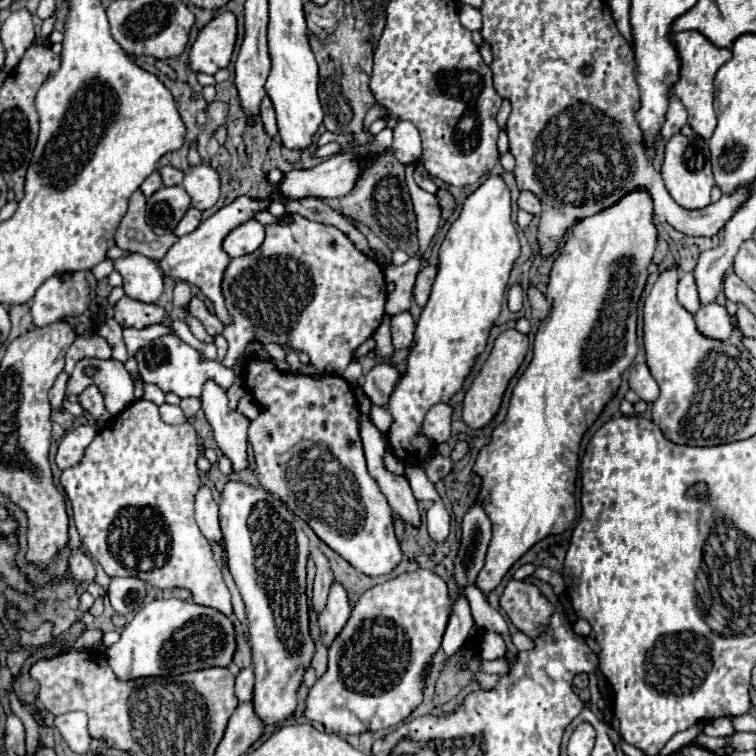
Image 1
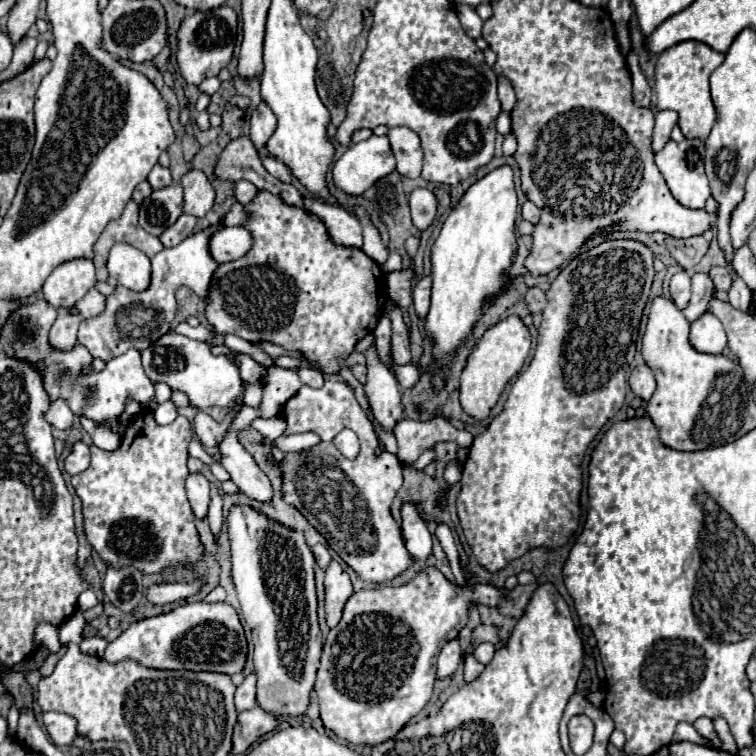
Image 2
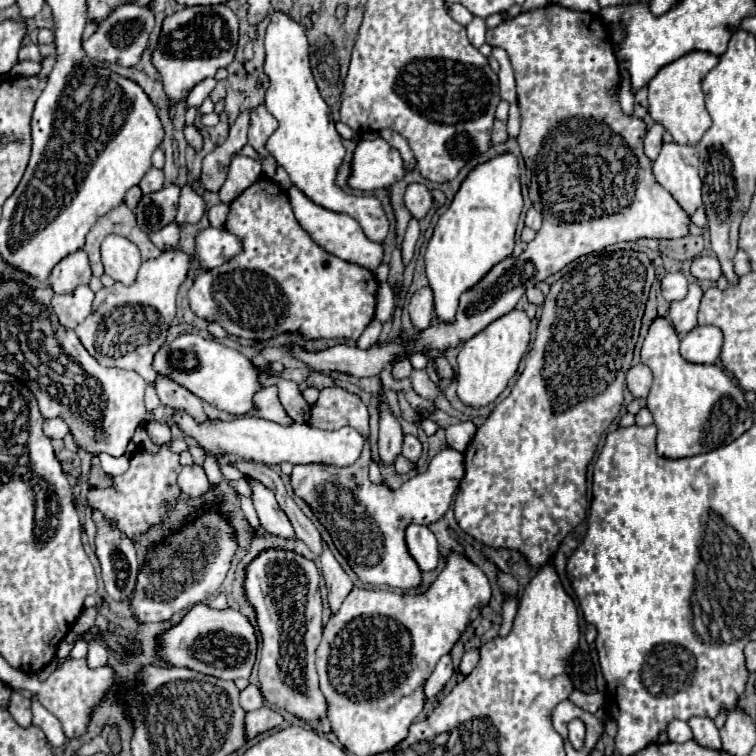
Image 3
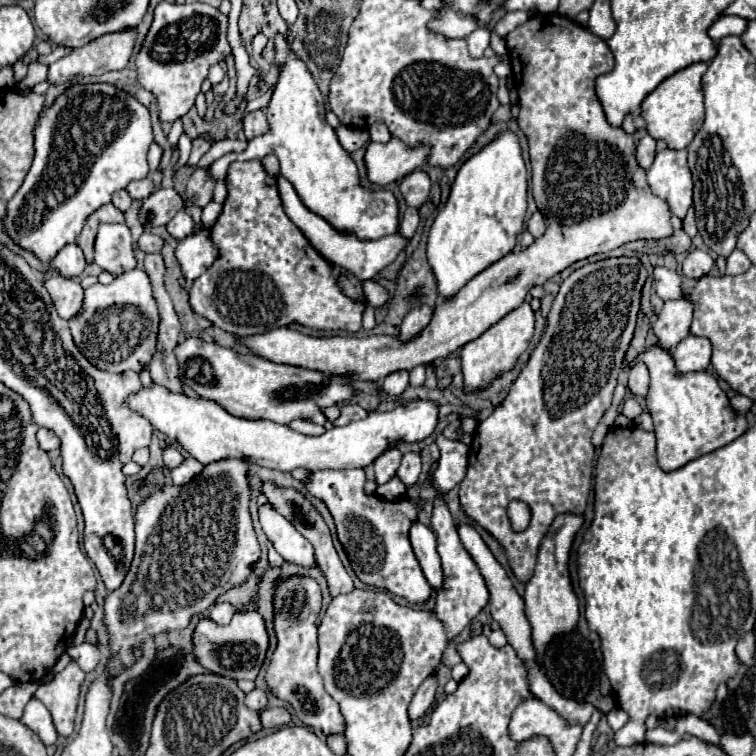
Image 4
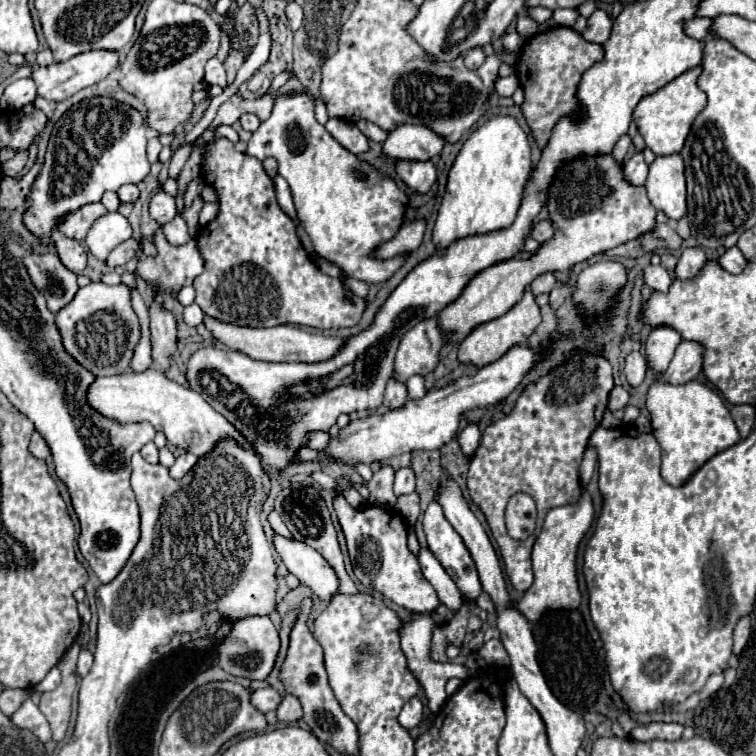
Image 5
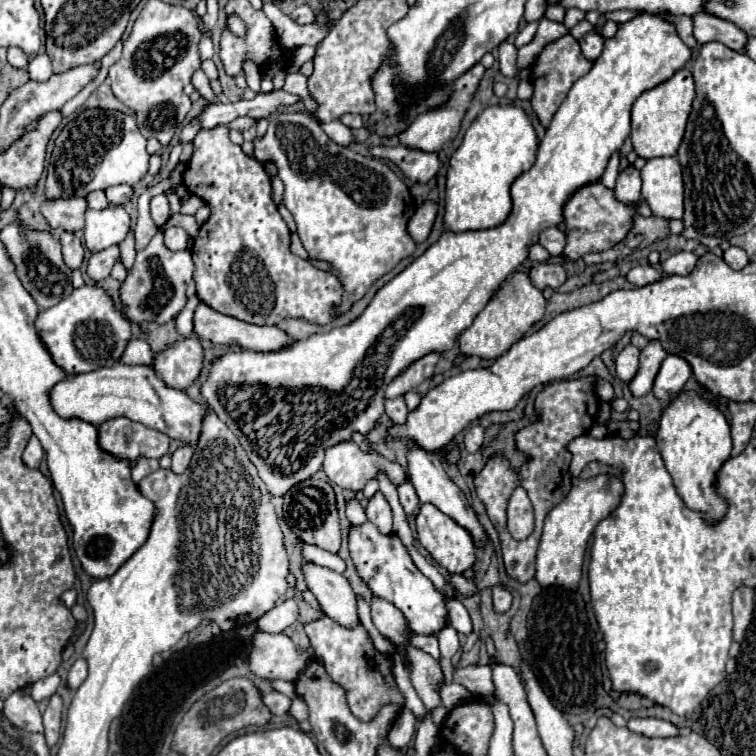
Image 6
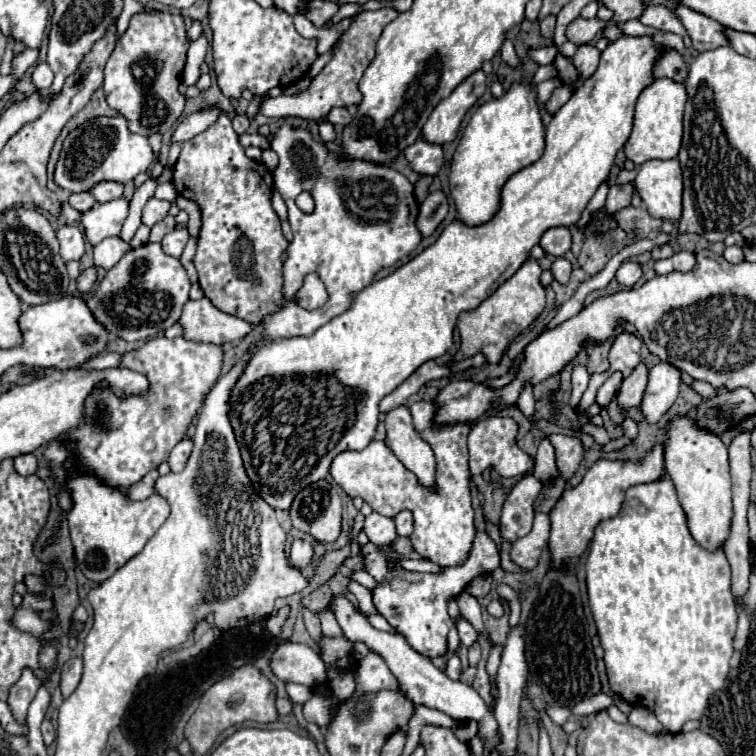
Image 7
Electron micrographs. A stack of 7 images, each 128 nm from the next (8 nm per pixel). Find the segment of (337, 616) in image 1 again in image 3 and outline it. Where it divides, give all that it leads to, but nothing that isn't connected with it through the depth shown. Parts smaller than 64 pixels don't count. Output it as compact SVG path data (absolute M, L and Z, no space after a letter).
M324 544L324 554L320 556L322 562L322 576L326 580L326 588L328 588L328 602L330 602L330 610L332 614L336 614L344 602L344 598L350 594L352 590L352 580L350 576L344 572L344 568L336 562L336 558L332 556L332 552L326 548Z

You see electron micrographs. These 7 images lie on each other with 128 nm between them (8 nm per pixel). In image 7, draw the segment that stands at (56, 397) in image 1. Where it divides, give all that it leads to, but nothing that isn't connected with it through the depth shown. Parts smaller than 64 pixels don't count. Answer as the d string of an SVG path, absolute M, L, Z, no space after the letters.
M20 454L20 456L14 458L14 468L22 476L34 474L36 472L36 464L38 464L38 460L36 460L34 454Z

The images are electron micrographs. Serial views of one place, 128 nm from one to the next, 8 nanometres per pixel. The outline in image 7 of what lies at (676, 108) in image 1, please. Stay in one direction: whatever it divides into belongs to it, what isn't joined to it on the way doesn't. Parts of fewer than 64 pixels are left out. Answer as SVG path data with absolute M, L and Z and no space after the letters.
M628 182L628 184L612 184L610 186L610 192L608 192L608 198L606 198L606 210L610 214L630 206L630 200L632 200L632 194L634 194L634 184Z

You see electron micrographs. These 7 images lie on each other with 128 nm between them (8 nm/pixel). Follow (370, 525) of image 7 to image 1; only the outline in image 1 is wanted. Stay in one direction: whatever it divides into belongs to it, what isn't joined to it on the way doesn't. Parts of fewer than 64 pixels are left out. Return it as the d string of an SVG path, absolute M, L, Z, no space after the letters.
M378 362L366 376L364 376L364 392L370 396L374 404L384 406L388 402L388 396L400 376L400 370L388 362Z

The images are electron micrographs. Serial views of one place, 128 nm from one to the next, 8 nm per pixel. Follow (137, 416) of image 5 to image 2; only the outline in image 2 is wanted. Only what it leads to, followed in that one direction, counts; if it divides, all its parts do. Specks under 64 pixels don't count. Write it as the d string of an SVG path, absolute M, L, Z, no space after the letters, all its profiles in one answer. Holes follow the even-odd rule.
M342 430L336 440L334 440L336 448L346 456L346 458L356 458L360 444L358 444L358 436L352 430ZM312 432L306 434L296 434L296 436L280 436L276 440L276 446L282 452L300 452L300 450L308 450L314 444L318 444L318 436ZM212 484L210 486L210 496L212 496L212 502L210 502L210 510L208 510L208 524L210 524L210 530L214 534L216 540L220 540L220 534L222 534L222 522L224 522L224 516L222 516L222 496L218 494L216 486Z

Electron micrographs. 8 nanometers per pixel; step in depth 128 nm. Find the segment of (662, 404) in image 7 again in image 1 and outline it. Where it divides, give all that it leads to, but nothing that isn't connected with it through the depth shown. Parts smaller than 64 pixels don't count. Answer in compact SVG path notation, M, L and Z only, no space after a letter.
M718 302L702 306L700 312L694 314L694 318L696 318L700 332L704 332L704 336L712 336L716 340L728 340L734 330L734 324L732 324L732 318L730 318L726 306L718 304Z

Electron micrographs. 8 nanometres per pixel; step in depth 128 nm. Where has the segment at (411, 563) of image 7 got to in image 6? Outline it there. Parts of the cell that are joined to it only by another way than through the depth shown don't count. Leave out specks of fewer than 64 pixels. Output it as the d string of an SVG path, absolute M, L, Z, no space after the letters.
M452 576L452 584L454 584L462 594L476 594L476 592L478 592L478 588L476 588L470 580L466 580L464 576Z

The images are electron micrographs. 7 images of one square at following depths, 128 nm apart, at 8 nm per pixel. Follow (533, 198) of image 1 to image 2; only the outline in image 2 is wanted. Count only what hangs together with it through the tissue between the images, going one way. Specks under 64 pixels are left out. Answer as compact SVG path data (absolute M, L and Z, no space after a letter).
M526 200L526 202L522 204L522 218L528 220L528 222L532 222L532 224L536 224L536 222L540 220L540 210L538 210L538 206L536 206L534 202Z

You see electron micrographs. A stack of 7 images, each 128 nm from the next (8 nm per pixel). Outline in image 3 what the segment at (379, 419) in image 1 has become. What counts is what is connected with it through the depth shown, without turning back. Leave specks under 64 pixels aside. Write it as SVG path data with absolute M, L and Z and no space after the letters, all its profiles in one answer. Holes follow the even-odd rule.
M468 420L468 422L460 422L456 426L448 426L446 428L446 442L450 448L458 450L458 452L464 452L466 446L472 442L476 434L476 426ZM406 434L406 436L404 436L404 444L402 444L402 454L404 454L408 460L418 462L418 458L420 458L420 454L422 454L422 442L420 442L416 436Z

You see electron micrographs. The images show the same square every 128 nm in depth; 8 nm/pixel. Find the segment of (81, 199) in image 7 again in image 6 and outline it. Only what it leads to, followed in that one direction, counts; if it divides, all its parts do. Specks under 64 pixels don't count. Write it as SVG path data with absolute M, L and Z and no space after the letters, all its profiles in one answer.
M102 190L100 192L92 192L92 196L88 196L86 200L88 200L88 208L92 208L92 210L104 210L110 204Z

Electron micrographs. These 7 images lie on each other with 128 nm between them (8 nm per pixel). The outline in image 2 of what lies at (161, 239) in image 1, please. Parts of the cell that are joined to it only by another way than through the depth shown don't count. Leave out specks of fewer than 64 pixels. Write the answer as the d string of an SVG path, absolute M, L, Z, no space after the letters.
M130 200L124 208L124 214L120 216L120 220L114 220L112 224L108 224L108 228L102 232L100 240L96 242L96 278L98 281L105 282L108 277L106 267L108 252L112 248L114 242L126 242L130 246L136 246L138 250L142 250L148 258L152 258L154 254L158 254L164 246L162 242L148 234L140 224L138 224L138 204L134 200Z

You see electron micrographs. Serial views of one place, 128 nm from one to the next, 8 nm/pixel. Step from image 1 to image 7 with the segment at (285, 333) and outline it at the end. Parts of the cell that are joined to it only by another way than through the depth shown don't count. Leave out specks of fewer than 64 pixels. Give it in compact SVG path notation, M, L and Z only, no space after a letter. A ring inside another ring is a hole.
M220 116L216 124L212 124L212 128L184 142L180 158L174 166L172 184L176 186L180 196L194 200L202 208L202 228L198 236L194 266L204 296L218 310L238 316L250 324L260 324L270 314L278 312L288 302L282 294L284 274L280 262L280 254L286 248L286 238L282 234L280 218L276 216L270 202L272 172L262 162L246 158L228 116ZM316 272L308 274L300 286L300 290L294 296L296 304L302 306L304 310L316 310L322 308L328 302L328 292L324 288L324 282Z

